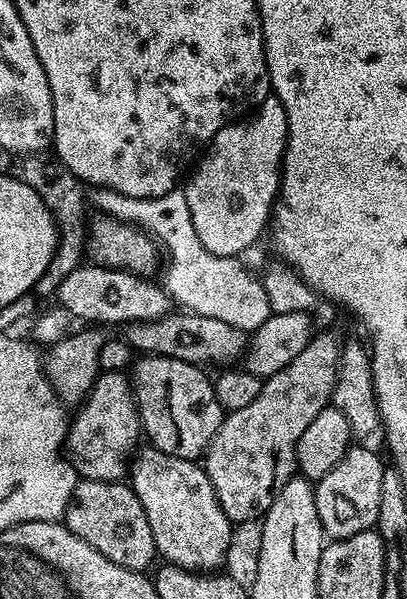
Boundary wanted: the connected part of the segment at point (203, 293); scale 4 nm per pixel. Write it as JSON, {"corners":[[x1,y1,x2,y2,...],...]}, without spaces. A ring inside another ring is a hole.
{"corners":[[91,187,87,191,87,201,91,207,115,220,135,224,154,237,155,241,168,254,170,263,162,270,163,287,167,295,183,309,198,316,217,318,237,329,252,334,272,314,266,287,261,279,253,276,242,264,239,257,223,257,212,254,201,245,200,238,193,229,192,214,189,213,188,200,183,189,177,188,159,198,129,198,111,188]]}

